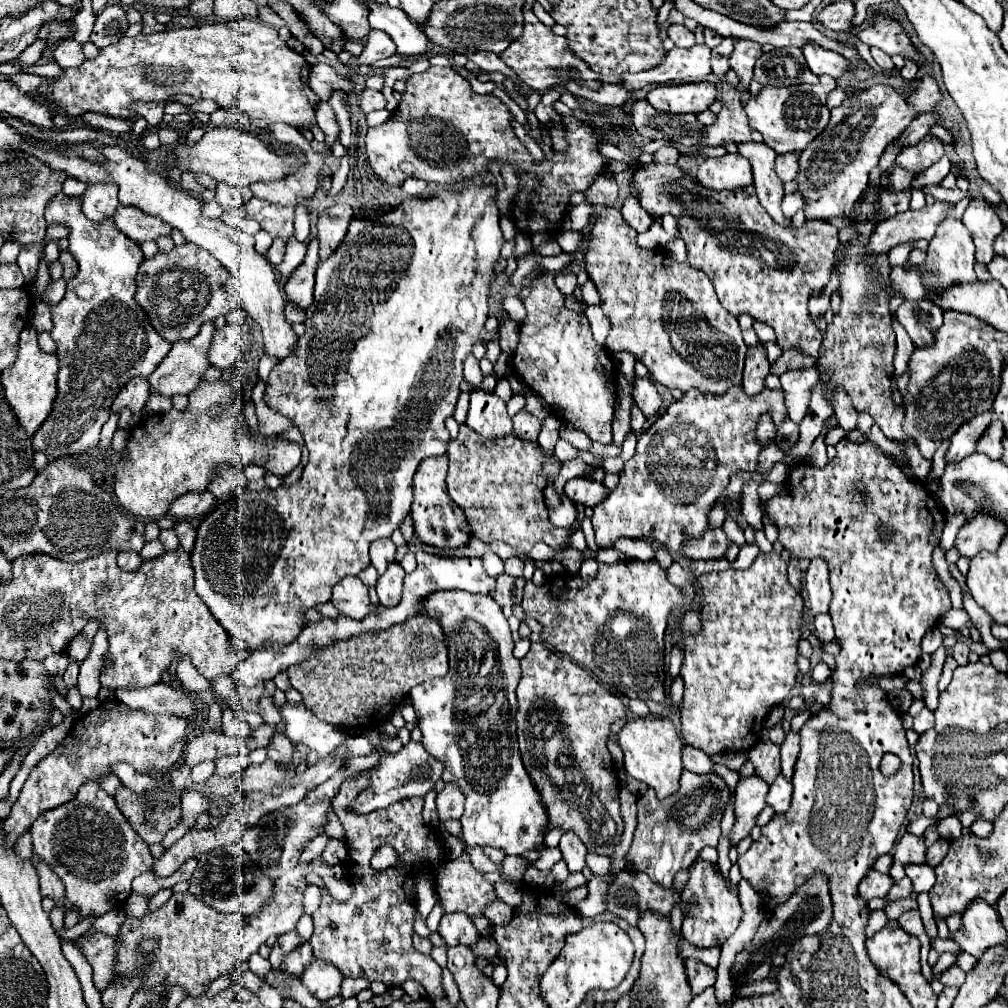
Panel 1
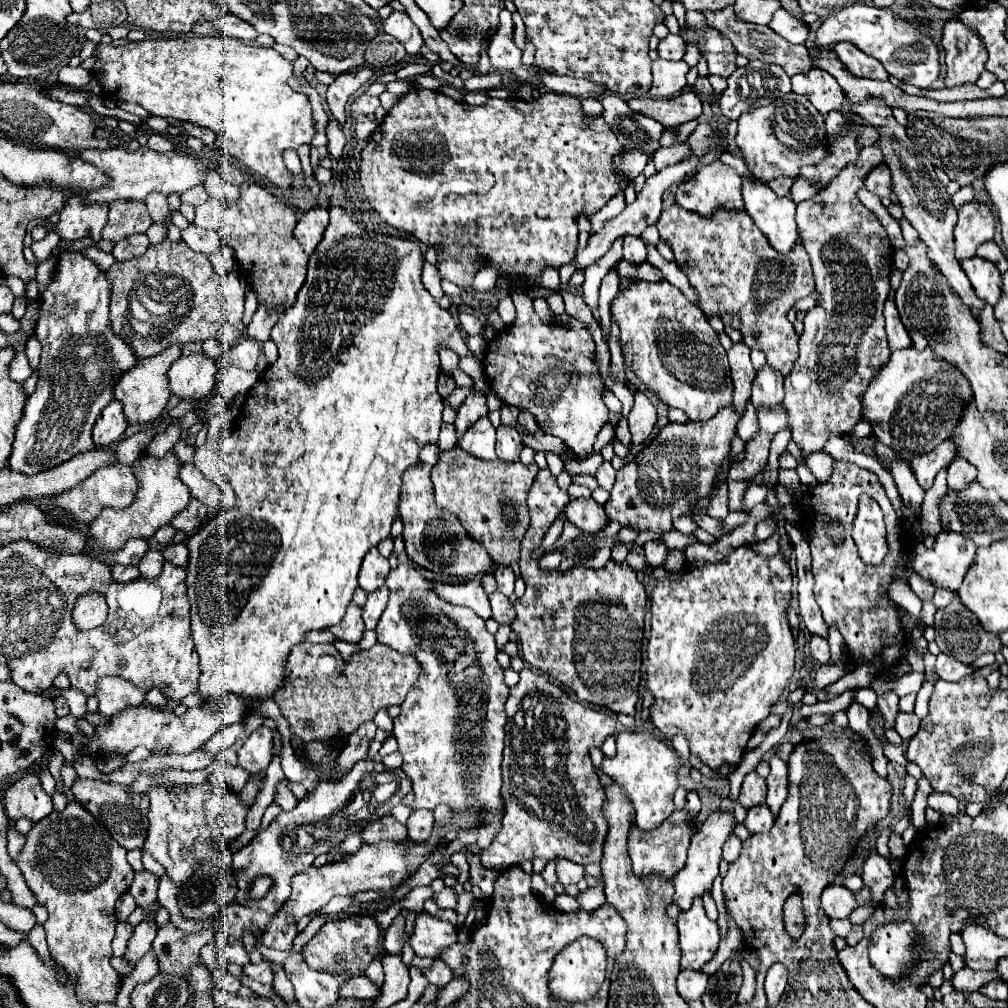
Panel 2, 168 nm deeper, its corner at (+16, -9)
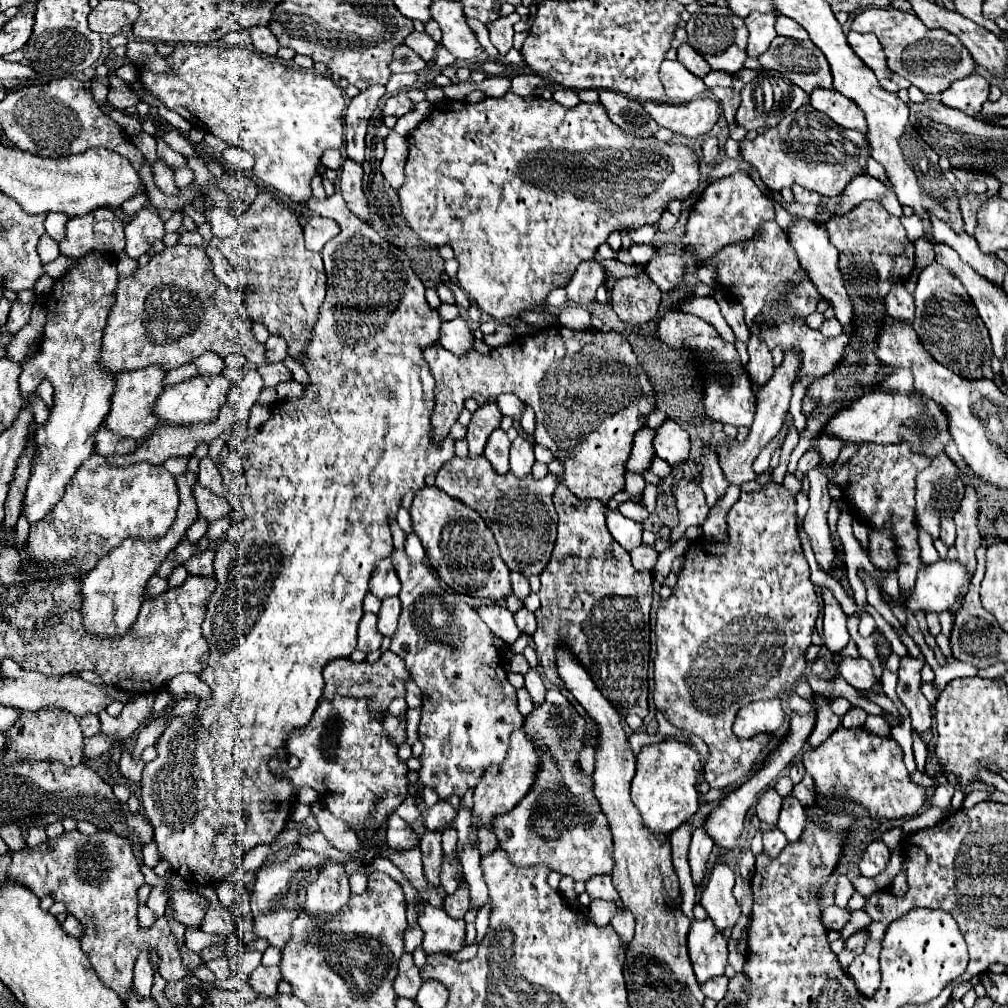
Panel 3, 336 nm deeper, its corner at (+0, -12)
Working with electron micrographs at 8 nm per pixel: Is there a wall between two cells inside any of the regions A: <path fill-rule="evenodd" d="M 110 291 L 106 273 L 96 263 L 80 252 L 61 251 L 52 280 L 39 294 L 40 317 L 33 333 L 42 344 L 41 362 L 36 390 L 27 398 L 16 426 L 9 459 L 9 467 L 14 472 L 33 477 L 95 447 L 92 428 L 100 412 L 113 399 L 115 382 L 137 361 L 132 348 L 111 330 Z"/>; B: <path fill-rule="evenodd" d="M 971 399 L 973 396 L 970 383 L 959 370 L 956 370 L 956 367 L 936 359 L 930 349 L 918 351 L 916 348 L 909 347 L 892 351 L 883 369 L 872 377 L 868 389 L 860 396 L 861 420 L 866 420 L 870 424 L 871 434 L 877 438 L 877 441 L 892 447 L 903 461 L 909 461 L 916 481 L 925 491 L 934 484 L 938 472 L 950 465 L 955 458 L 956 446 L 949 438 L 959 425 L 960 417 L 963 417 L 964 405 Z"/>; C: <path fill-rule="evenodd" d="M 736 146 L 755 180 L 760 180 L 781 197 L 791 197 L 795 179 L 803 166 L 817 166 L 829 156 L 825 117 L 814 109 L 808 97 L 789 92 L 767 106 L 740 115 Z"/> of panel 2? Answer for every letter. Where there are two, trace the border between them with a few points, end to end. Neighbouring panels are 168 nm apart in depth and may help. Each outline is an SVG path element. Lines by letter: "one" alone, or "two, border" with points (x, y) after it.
A: one
B: two, border (948, 439), (942, 441), (929, 452), (918, 454), (908, 460)
C: two, border (794, 179), (788, 176), (780, 176), (766, 183)

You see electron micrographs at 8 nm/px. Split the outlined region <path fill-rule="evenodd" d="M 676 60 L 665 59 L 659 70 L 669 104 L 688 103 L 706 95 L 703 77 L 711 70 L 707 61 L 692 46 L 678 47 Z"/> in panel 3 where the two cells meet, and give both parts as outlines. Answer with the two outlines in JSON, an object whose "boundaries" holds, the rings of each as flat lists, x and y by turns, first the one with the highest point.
{"boundaries":[[[683,43,678,47,677,59,681,65,684,65,688,71,695,73,698,77,703,78,711,70,707,61,702,58,692,46,688,46,687,43]],[[665,59,659,70,659,77,669,104,684,104,706,95,707,86,703,78,688,71,678,59]]]}

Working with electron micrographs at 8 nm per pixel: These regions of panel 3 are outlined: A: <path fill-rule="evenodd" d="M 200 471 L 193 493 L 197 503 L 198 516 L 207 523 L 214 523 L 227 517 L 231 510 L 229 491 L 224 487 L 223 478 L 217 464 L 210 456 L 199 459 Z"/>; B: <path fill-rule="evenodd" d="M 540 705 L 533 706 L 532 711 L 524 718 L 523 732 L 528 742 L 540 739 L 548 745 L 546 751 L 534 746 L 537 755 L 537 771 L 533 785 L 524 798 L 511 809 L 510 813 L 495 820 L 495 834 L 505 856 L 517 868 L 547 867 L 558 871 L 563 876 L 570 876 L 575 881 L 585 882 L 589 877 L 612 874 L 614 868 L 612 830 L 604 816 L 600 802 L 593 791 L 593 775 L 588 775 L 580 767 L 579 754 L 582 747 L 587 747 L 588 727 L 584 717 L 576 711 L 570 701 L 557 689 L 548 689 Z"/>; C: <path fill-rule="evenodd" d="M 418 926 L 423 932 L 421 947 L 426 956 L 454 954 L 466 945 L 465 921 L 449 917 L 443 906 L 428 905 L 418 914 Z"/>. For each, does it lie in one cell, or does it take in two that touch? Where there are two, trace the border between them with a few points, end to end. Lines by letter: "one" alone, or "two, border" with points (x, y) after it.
A: two, border (198, 481), (200, 485), (209, 488), (215, 494), (227, 498)
B: one
C: one

